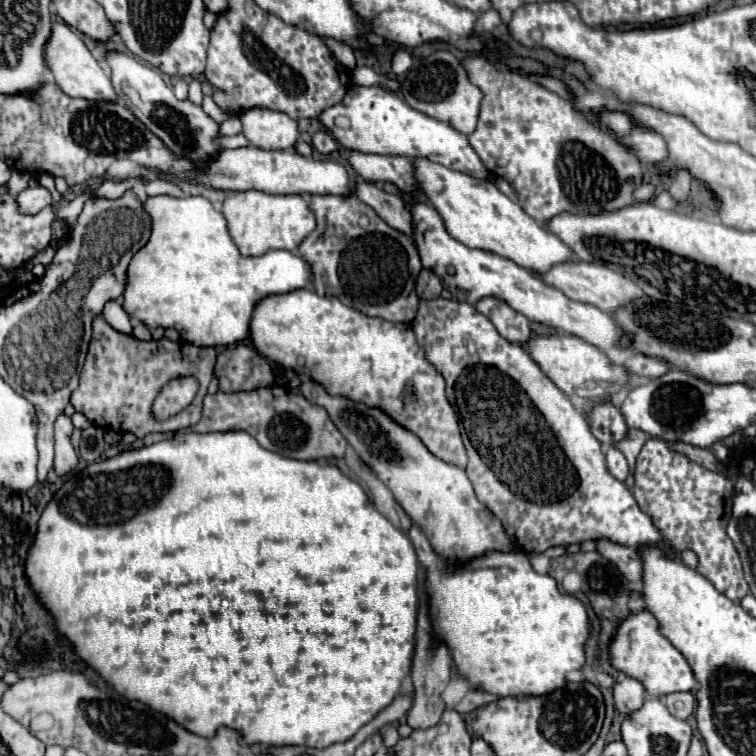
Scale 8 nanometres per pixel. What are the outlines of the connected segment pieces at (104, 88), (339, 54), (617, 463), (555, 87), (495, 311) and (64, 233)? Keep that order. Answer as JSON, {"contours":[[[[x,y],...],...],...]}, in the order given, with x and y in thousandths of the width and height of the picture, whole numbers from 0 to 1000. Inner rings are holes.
{"contours":[[[[79,26],[69,29],[69,42],[58,61],[58,79],[66,98],[71,101],[74,111],[82,116],[85,124],[98,130],[114,130],[114,132],[153,132],[153,122],[148,116],[146,103],[138,98],[138,93],[132,90],[127,77],[119,71],[108,50]]],[[[429,53],[434,58],[434,63],[439,63],[439,71],[444,74],[444,79],[450,79],[450,85],[455,85],[458,90],[468,90],[471,87],[471,77],[468,77],[468,66],[460,63],[458,58],[450,58],[444,53]]],[[[815,593],[804,595],[804,601],[802,601],[802,619],[820,638],[825,638],[828,630],[831,630],[831,611],[828,611],[825,601],[820,595],[815,595]]],[[[701,101],[701,106],[720,114],[720,116],[725,116],[728,122],[735,122],[738,127],[746,127],[749,132],[757,132],[751,119],[749,119],[749,111],[743,106],[735,106],[735,103],[728,103],[728,101]]],[[[638,394],[630,402],[630,410],[638,413],[640,418],[648,421],[648,426],[656,431],[656,437],[672,447],[675,452],[683,455],[693,455],[701,447],[701,429],[698,423],[685,415],[683,410],[677,410],[672,402],[667,402],[659,394]]],[[[74,288],[74,291],[69,294],[69,320],[66,320],[66,325],[74,331],[77,325],[87,323],[87,317],[90,317],[93,307],[95,307],[95,299],[93,299],[93,296],[87,296],[85,291]]]]}

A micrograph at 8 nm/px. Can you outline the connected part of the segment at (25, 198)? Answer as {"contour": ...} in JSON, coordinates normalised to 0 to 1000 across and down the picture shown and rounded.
{"contour":[[[58,246],[34,249],[26,257],[21,257],[19,265],[24,270],[24,280],[29,283],[50,283],[56,275],[69,270],[69,259]]]}

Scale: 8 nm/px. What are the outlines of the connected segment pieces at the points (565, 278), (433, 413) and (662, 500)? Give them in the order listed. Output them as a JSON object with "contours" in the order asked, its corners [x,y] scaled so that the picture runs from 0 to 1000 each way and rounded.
{"contours":[[[[751,344],[746,349],[733,349],[722,362],[706,360],[714,370],[720,370],[725,378],[746,386],[754,397],[770,399],[770,402],[783,402],[799,413],[812,413],[815,407],[831,402],[831,397],[847,394],[852,386],[847,378],[836,376],[828,365],[820,365],[817,360],[799,354],[796,349],[783,349],[783,347],[770,347],[770,344]]],[[[397,381],[378,389],[352,392],[336,405],[331,421],[331,450],[333,458],[357,479],[365,479],[376,487],[386,487],[402,495],[407,489],[407,497],[423,505],[434,521],[460,524],[468,532],[479,532],[492,540],[505,540],[519,556],[553,574],[556,582],[577,606],[616,619],[619,603],[608,579],[603,548],[598,545],[598,537],[593,534],[587,521],[587,500],[561,474],[561,463],[550,455],[542,431],[529,426],[513,426],[505,421],[489,421],[452,402],[442,392],[431,394],[421,392],[413,381]]],[[[860,579],[849,590],[844,606],[841,606],[841,643],[839,643],[839,659],[852,680],[862,685],[862,693],[870,698],[870,704],[878,709],[878,714],[897,730],[915,728],[923,735],[923,757],[937,765],[958,788],[976,796],[989,786],[989,775],[981,757],[981,743],[976,735],[976,728],[971,717],[960,706],[963,696],[963,672],[971,661],[971,638],[966,632],[958,632],[947,624],[939,624],[918,611],[910,608],[910,603],[894,598],[886,593],[886,585],[878,579]]]]}

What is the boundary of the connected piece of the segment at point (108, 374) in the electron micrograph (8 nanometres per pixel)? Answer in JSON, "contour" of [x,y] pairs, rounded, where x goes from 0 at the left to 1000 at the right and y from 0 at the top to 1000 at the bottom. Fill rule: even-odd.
{"contour":[[[135,418],[124,421],[122,429],[122,452],[116,460],[116,474],[111,489],[106,495],[106,511],[95,519],[95,534],[103,545],[114,548],[114,553],[140,569],[156,571],[177,571],[183,579],[190,579],[198,571],[233,571],[249,563],[257,563],[265,556],[267,526],[283,495],[286,463],[283,460],[262,460],[257,455],[241,452],[230,455],[225,450],[212,452],[188,452],[172,442],[153,439]],[[257,497],[265,505],[259,526],[249,540],[222,556],[206,556],[201,550],[201,532],[230,500]]]}

